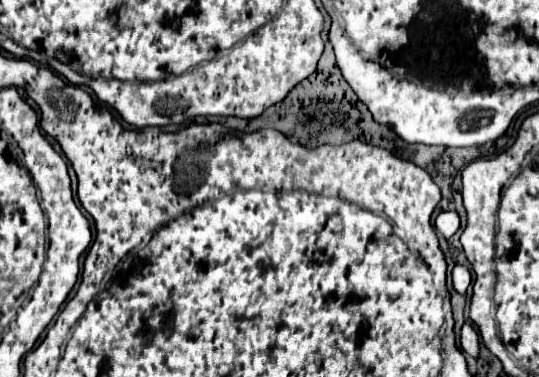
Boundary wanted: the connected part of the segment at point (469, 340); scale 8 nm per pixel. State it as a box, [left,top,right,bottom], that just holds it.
[460,323,478,357]

